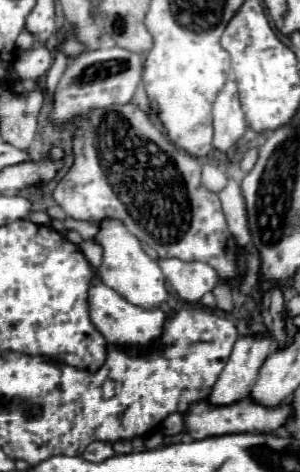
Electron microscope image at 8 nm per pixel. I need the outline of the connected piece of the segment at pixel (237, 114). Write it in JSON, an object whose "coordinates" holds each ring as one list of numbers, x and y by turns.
{"coordinates":[[227,81,213,103,213,149,227,153,247,133,235,81]]}

